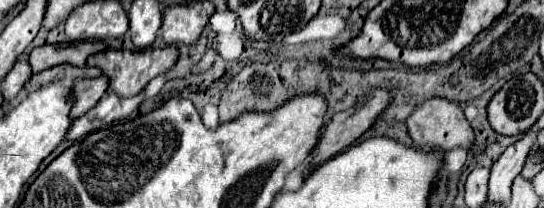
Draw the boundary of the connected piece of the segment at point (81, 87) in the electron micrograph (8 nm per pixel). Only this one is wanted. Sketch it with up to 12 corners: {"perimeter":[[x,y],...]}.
{"perimeter":[[76,80],[70,118],[86,114],[106,94],[108,80]]}

